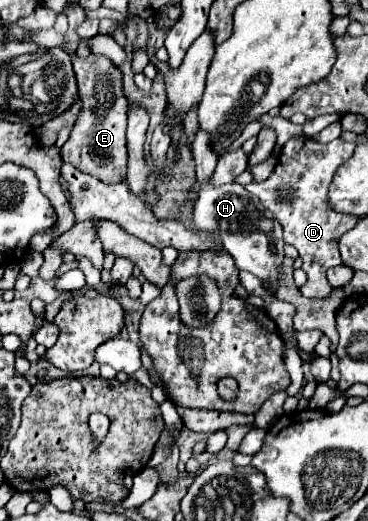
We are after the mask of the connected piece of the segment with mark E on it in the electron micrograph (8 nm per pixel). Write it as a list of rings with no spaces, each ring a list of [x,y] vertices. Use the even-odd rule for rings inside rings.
[[[73,55],[73,71],[77,79],[77,95],[81,99],[81,111],[75,127],[61,147],[65,163],[71,163],[83,173],[95,175],[103,183],[121,183],[127,173],[127,101],[121,91],[121,71],[103,55],[89,55],[85,59]]]

